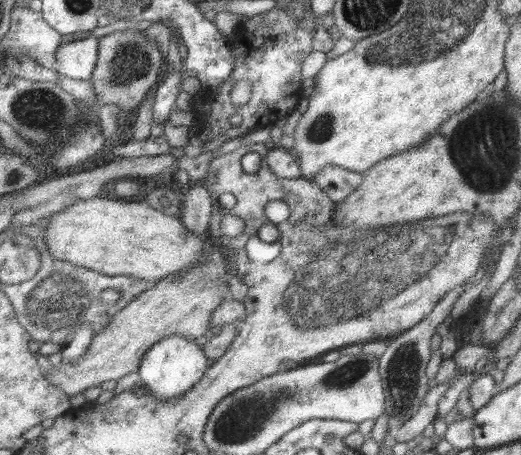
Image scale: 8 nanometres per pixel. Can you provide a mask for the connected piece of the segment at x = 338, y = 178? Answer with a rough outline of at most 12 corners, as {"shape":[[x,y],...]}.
{"shape":[[336,165],[315,174],[338,203],[358,188],[363,175]]}

